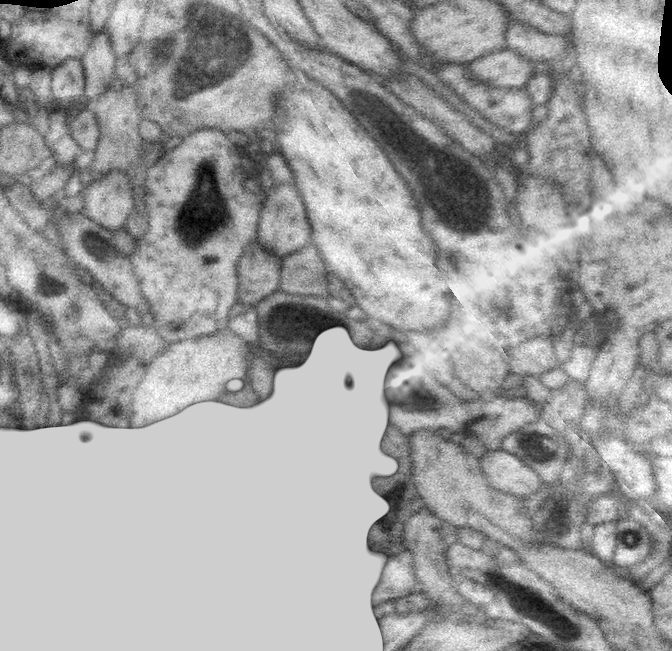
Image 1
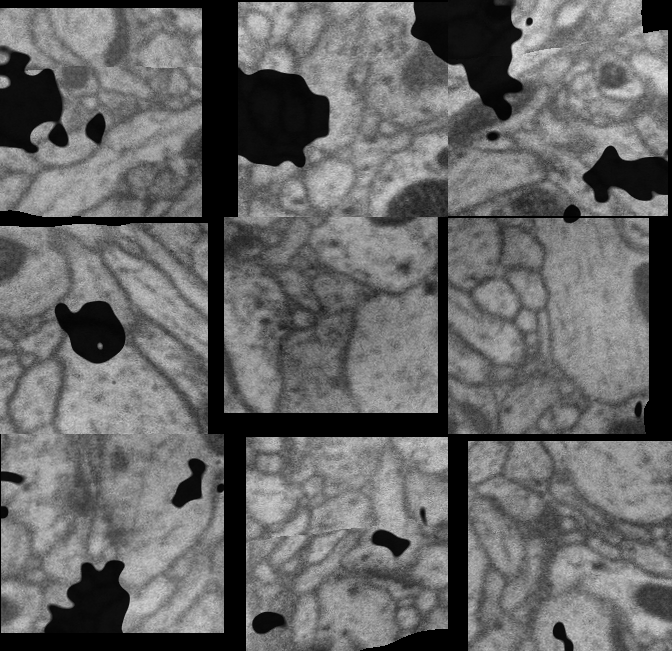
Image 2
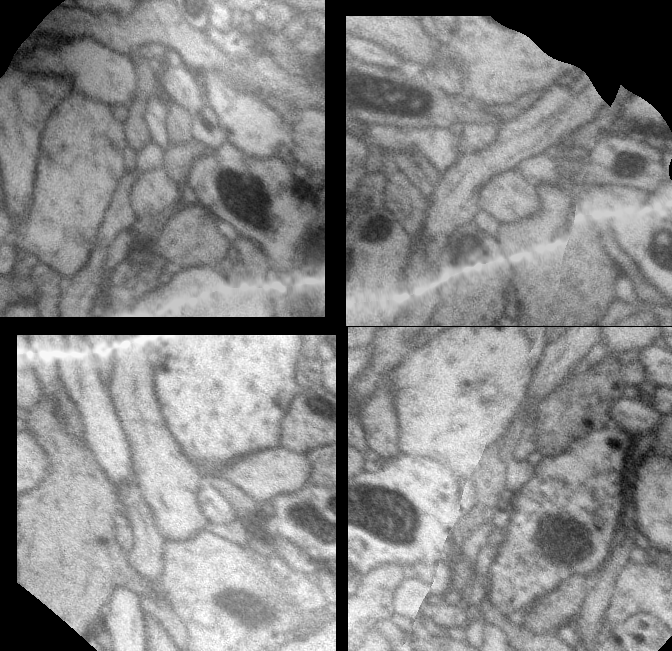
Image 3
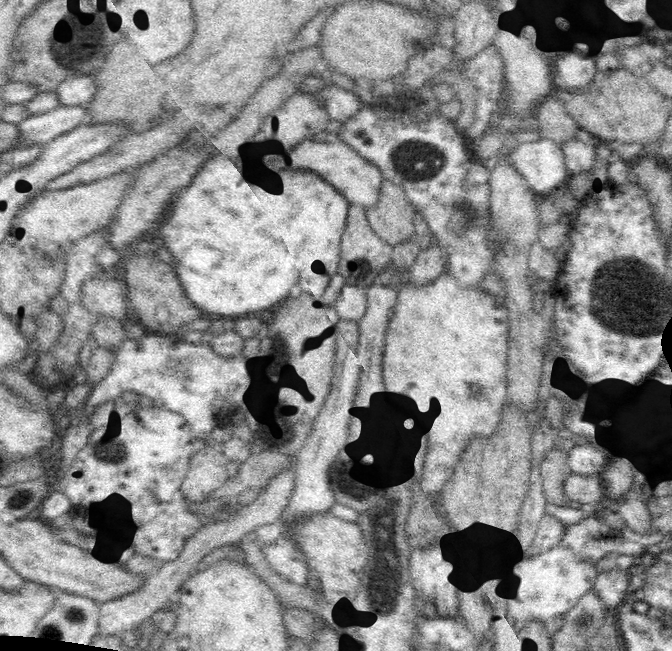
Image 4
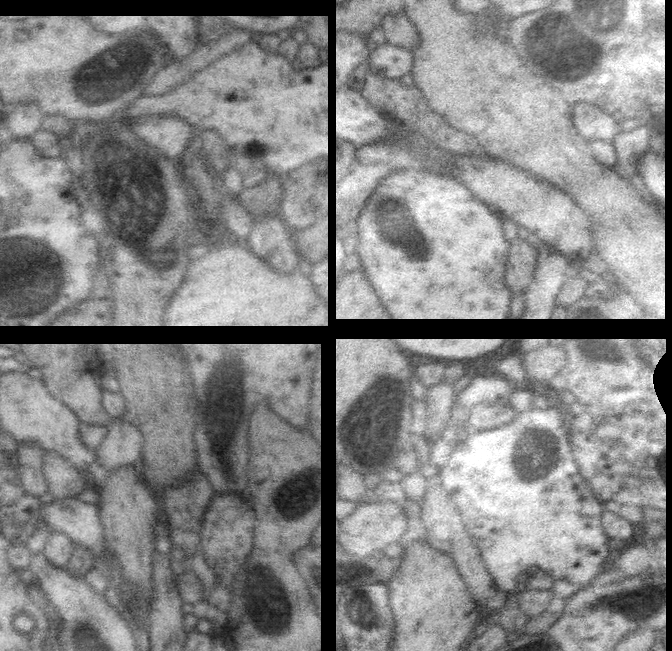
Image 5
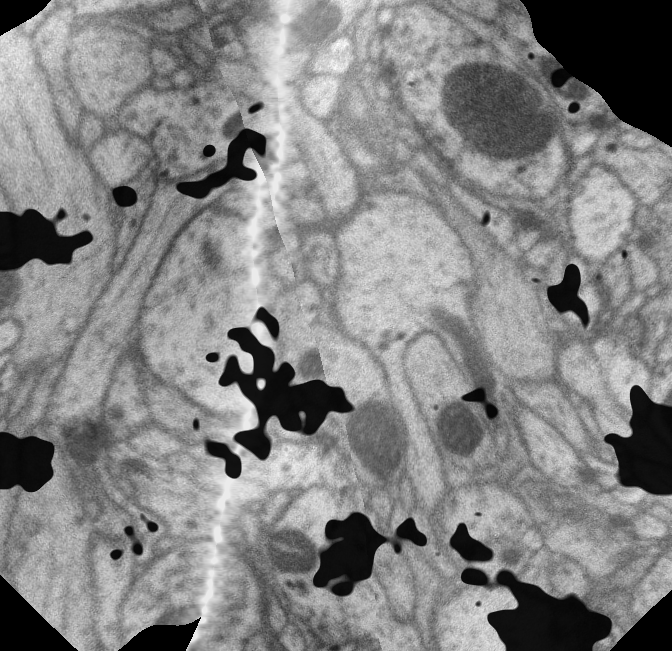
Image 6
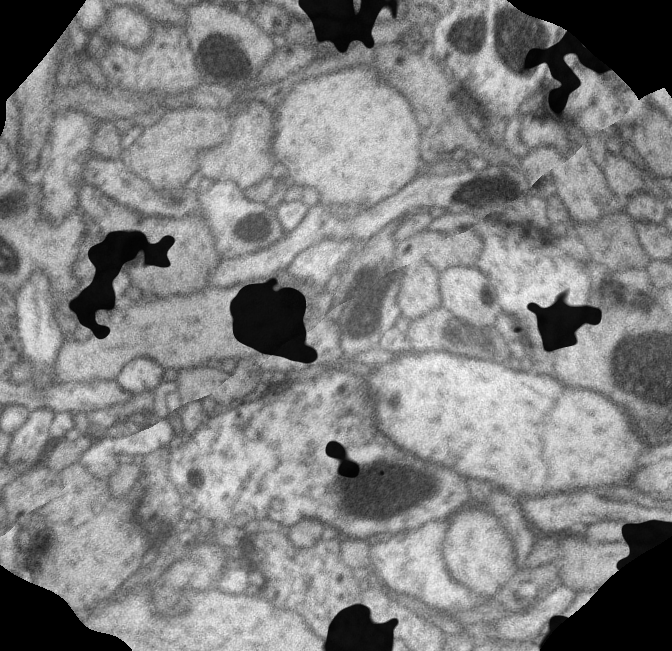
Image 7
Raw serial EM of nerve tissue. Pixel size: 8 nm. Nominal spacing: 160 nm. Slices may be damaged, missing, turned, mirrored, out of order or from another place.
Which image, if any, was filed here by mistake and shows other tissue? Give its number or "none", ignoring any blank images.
none

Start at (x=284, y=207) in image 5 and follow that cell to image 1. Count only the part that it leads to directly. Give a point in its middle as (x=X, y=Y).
(x=260, y=274)

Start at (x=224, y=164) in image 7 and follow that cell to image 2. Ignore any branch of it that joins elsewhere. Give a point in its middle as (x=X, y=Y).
(x=7, y=37)

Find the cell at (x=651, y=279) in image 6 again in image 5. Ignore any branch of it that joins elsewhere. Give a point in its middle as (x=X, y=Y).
(x=29, y=459)

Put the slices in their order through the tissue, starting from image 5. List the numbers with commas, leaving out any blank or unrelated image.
5, 6, 4, 3, 2, 1, 7

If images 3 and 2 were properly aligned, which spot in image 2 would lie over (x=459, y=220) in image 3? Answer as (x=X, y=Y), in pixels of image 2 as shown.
(x=107, y=87)

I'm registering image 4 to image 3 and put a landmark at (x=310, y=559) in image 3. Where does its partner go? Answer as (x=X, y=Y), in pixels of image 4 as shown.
(x=447, y=131)

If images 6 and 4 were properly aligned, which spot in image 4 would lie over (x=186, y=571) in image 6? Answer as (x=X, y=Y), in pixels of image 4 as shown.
(x=5, y=398)

